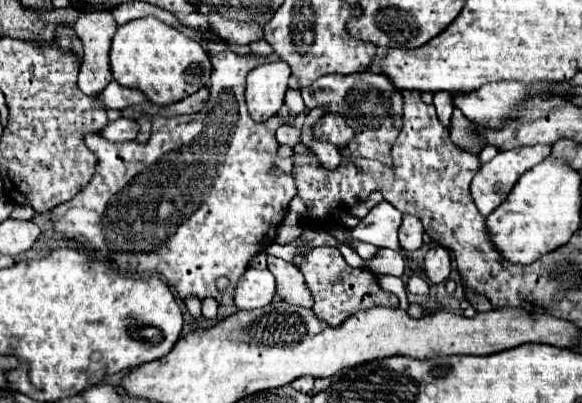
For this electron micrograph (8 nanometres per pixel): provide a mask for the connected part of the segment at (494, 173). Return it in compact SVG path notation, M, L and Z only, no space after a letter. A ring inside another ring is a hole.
M533 145L533 147L515 147L509 151L499 151L489 163L483 163L481 169L477 171L477 175L471 181L471 195L473 201L477 205L477 209L481 211L481 215L491 215L511 193L513 185L517 183L517 179L529 171L531 167L535 167L537 163L541 163L545 157L551 155L551 145Z

